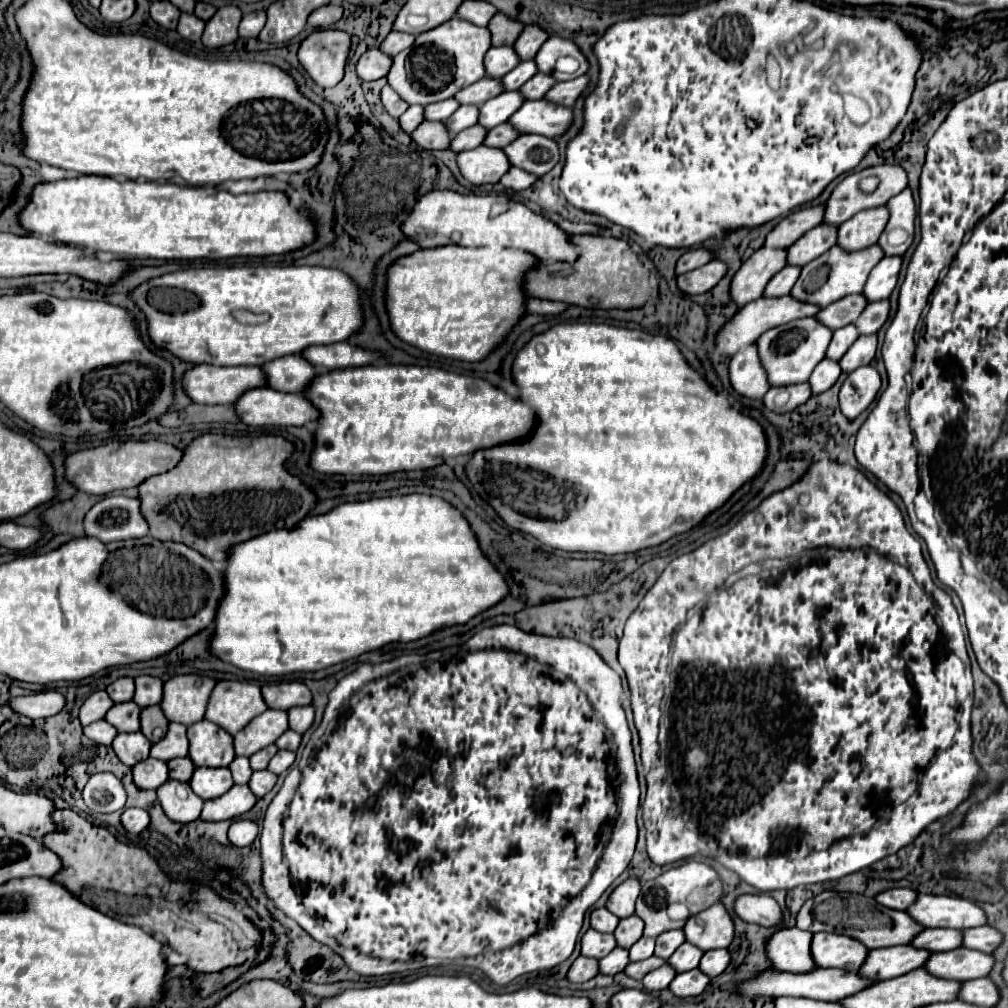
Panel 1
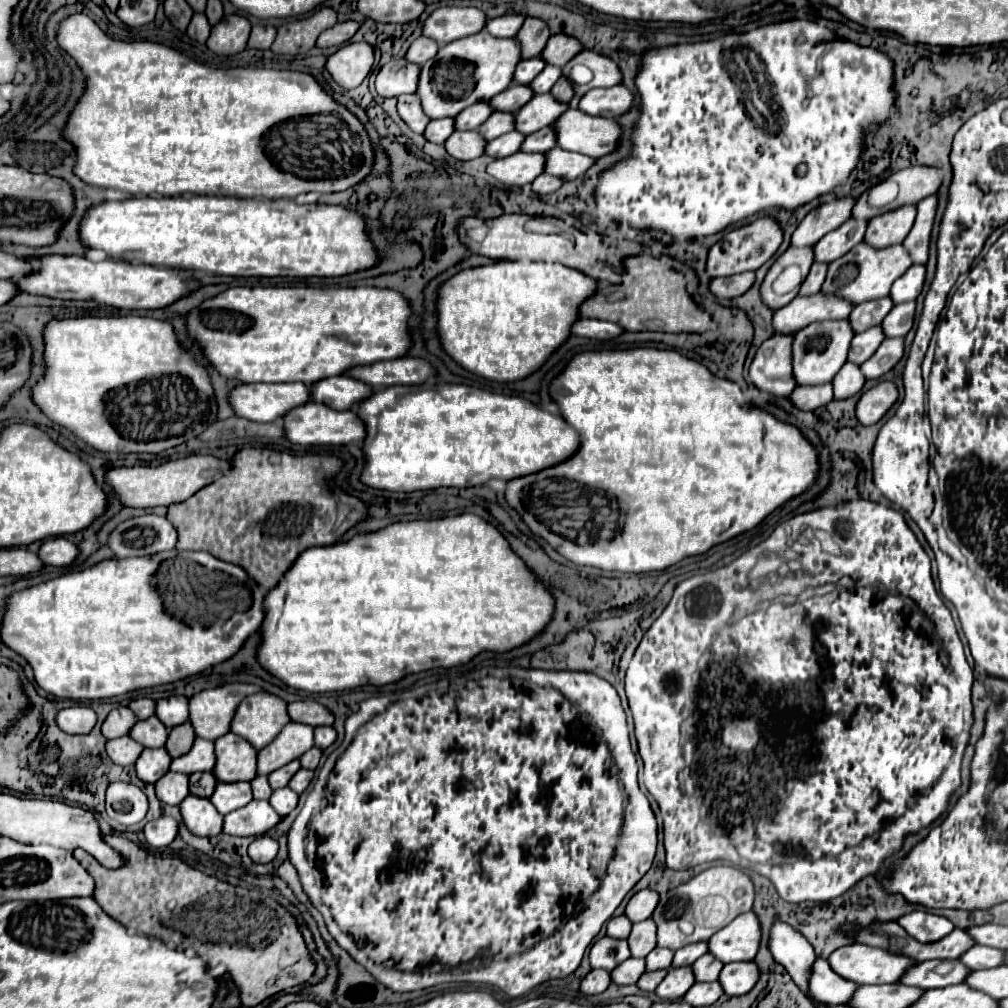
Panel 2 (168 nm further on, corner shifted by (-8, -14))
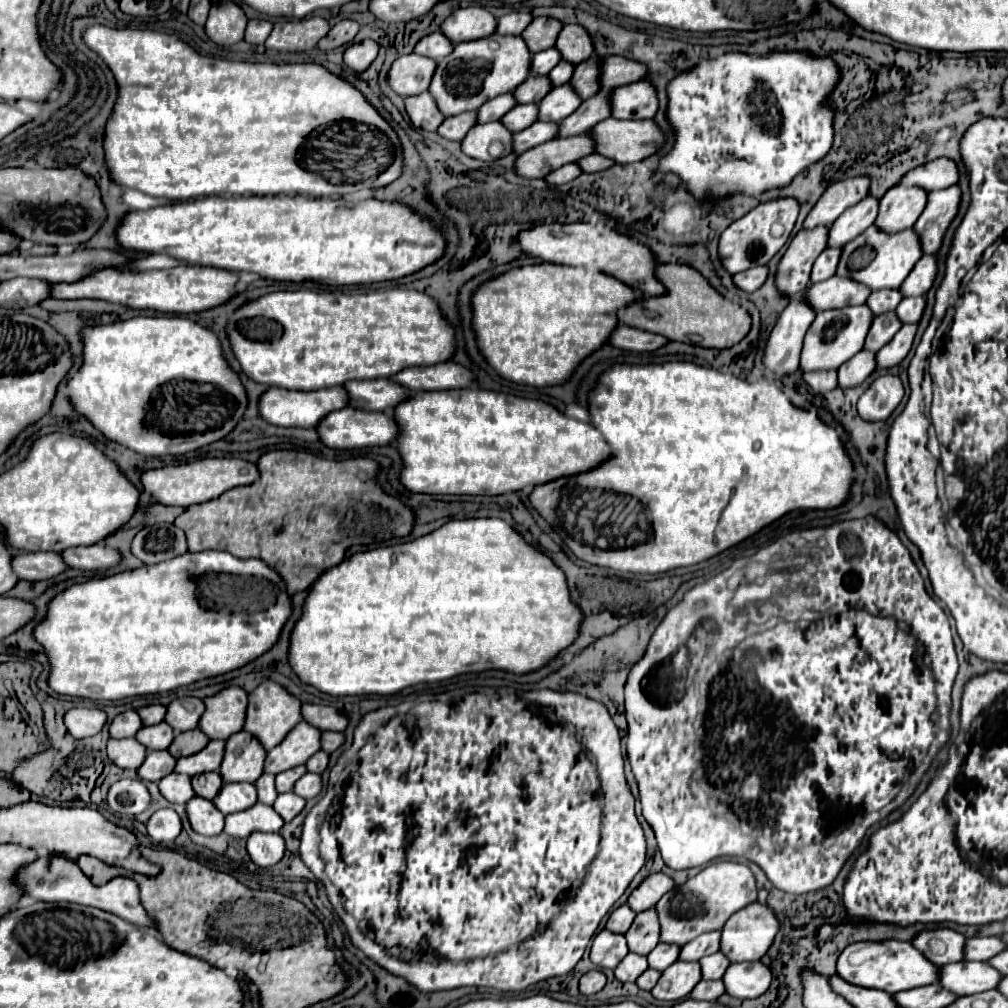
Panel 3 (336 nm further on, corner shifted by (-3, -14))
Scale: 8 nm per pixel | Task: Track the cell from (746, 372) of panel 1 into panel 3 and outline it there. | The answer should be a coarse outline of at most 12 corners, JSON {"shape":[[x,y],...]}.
{"shape":[[812,282],[780,314],[764,354],[772,372],[792,374],[816,312],[806,300]]}

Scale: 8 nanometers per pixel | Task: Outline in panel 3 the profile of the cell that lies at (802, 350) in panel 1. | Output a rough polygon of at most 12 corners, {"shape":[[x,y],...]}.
{"shape":[[866,304],[820,312],[802,370],[840,368],[864,348]]}

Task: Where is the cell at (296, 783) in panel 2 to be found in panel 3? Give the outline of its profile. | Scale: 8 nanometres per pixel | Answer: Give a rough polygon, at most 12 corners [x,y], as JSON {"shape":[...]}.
{"shape":[[312,772],[302,776],[294,794],[306,800],[322,792],[322,778]]}

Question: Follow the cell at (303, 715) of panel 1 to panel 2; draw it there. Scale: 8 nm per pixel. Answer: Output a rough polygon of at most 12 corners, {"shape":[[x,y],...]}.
{"shape":[[315,726],[315,746],[327,748],[337,738],[333,726]]}

